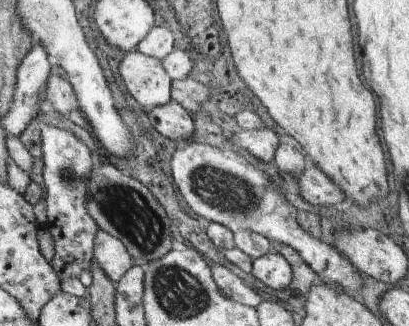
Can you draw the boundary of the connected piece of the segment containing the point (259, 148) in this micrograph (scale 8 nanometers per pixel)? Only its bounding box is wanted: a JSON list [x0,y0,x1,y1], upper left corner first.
[230,127,279,161]

